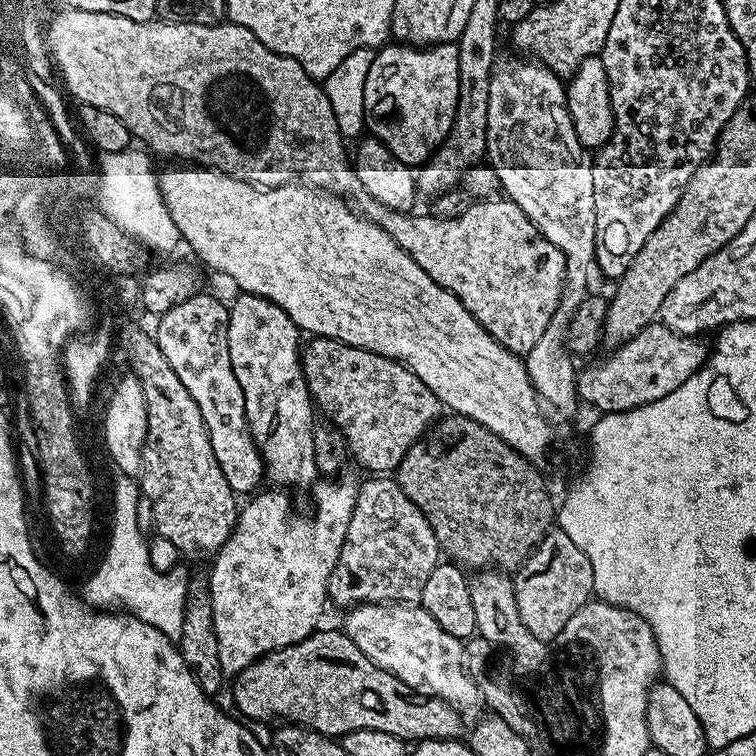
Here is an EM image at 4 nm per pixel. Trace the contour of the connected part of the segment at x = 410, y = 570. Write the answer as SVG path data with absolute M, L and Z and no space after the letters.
M376 474L357 487L354 514L350 514L350 526L342 542L340 557L328 576L328 595L331 603L341 604L344 610L362 603L416 602L422 594L422 586L426 586L426 578L430 578L430 570L434 570L441 560L440 544L422 510L406 498L395 479Z

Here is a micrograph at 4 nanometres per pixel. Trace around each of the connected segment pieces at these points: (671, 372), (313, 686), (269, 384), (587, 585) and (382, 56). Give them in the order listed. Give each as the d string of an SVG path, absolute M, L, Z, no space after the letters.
M659 322L646 326L637 336L630 338L618 348L613 348L605 360L592 364L589 368L581 367L576 377L576 395L592 408L597 408L597 413L629 412L647 404L656 404L658 398L671 396L674 390L682 386L700 368L710 355L710 348L703 344L703 339L695 336L683 336L670 330Z
M317 630L302 638L302 642L294 642L276 652L267 652L262 658L246 666L244 672L235 673L233 680L236 680L232 684L232 700L237 708L235 711L241 717L249 716L244 717L249 721L285 716L288 719L285 721L293 725L307 726L314 732L333 738L343 738L354 730L382 730L382 734L394 734L412 742L451 740L461 735L461 713L453 705L439 700L437 696L410 694L410 689L395 674L370 662L370 658L366 658L366 654L362 654L362 650L354 646L354 642L343 630Z
M240 292L236 301L231 301L228 310L228 349L230 350L230 362L234 370L234 378L238 378L238 386L242 386L242 394L244 395L244 405L246 406L246 418L248 419L248 429L254 438L254 442L260 451L260 457L264 460L264 471L269 481L273 480L273 485L283 486L285 489L304 488L315 485L318 479L316 471L316 459L314 458L314 419L312 420L312 412L314 416L314 405L312 395L306 386L306 378L304 377L304 365L302 363L302 333L299 326L292 321L290 314L286 314L286 310L282 310L282 306L274 306L274 302L270 302L261 296L255 296L249 292Z
M559 530L545 534L539 546L520 565L514 583L522 626L526 626L534 638L545 642L552 642L555 636L563 637L566 622L594 596L594 570L590 558L586 558L586 554L574 546L574 541Z
M392 42L375 53L366 75L366 128L403 164L419 166L432 157L454 122L457 102L458 50L455 43L409 46Z

